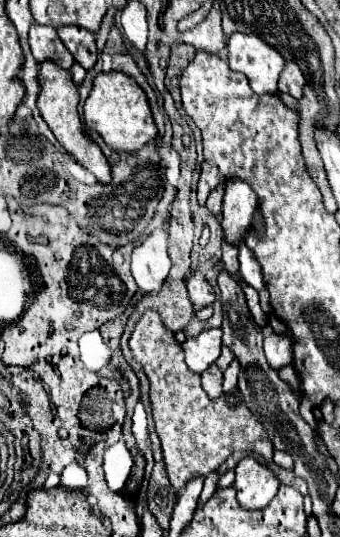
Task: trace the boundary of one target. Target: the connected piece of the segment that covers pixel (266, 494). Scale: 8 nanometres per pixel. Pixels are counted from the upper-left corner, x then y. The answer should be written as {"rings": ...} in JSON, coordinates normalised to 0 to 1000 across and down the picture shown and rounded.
{"rings":[[[718,851],[694,866],[688,907],[718,948],[776,948],[818,918],[824,896],[794,870],[753,858],[747,851]]]}

